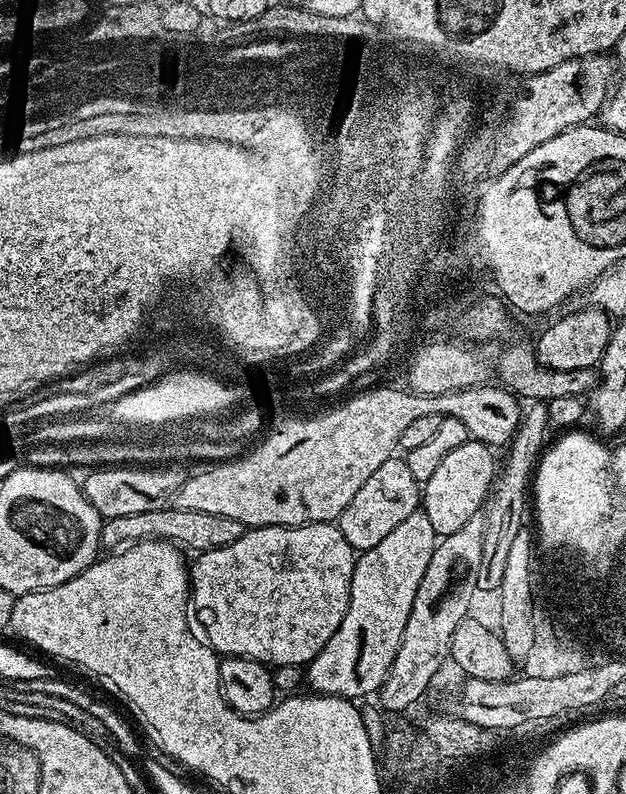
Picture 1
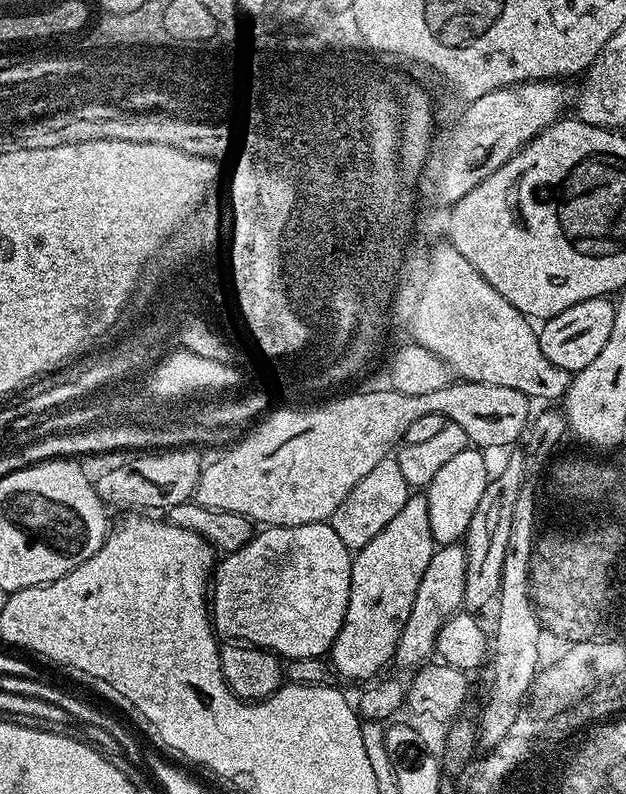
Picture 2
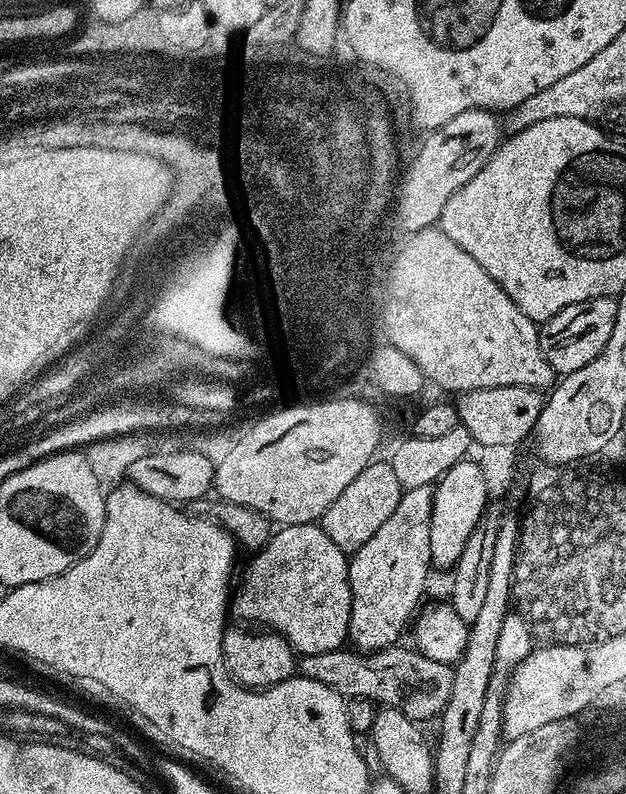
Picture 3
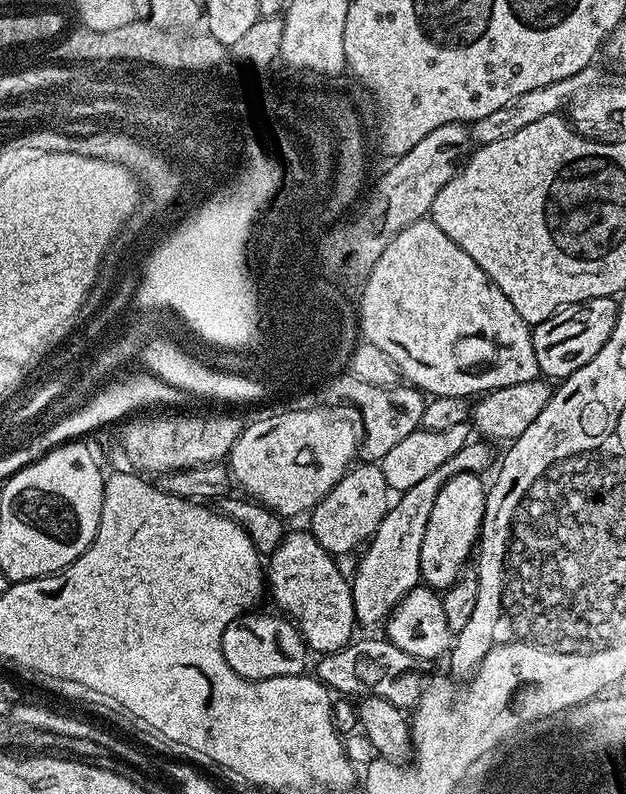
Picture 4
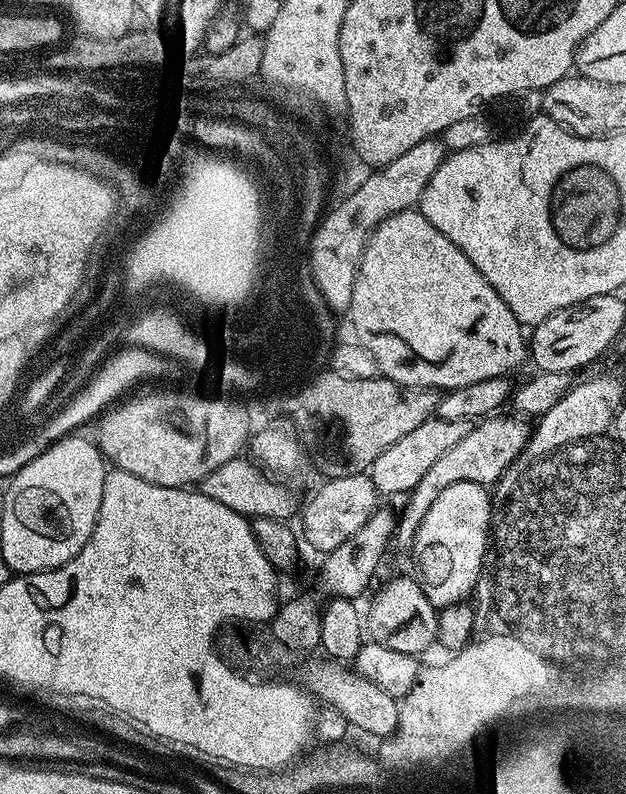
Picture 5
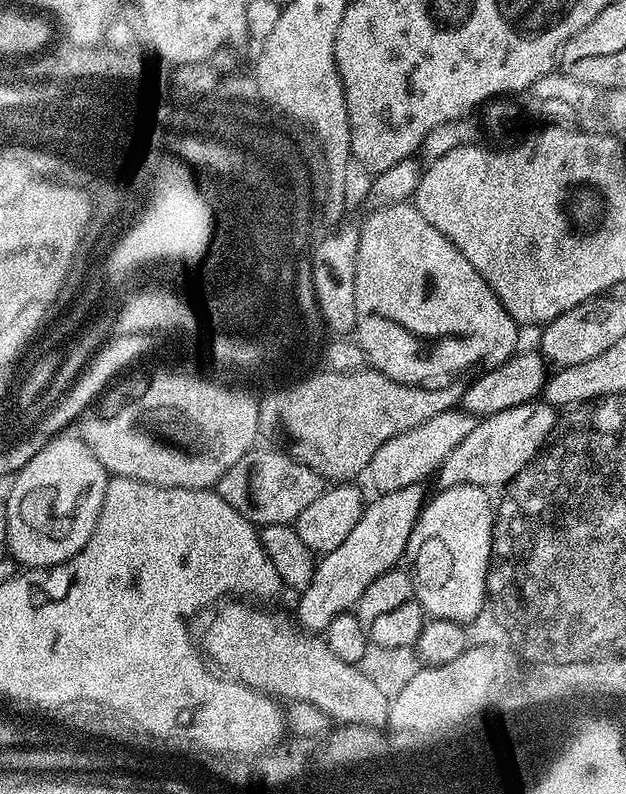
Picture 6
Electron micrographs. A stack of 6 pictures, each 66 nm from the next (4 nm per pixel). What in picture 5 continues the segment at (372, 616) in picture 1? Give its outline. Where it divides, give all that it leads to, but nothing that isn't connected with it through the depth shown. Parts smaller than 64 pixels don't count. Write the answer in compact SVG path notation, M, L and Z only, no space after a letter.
M496 414L491 418L481 419L475 426L469 427L462 442L457 442L452 449L446 450L446 454L440 455L435 460L434 466L426 470L422 482L418 482L418 486L414 486L411 492L407 493L405 500L408 501L405 502L404 509L399 509L394 537L397 545L399 543L404 546L411 545L418 526L422 526L422 518L426 518L426 510L434 506L435 500L442 495L442 490L446 490L446 486L454 486L454 482L495 486L508 473L508 469L517 463L516 459L524 456L530 428L529 425L524 425L527 423L523 419L512 416L504 417L504 414Z

